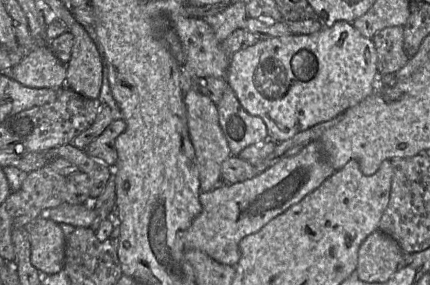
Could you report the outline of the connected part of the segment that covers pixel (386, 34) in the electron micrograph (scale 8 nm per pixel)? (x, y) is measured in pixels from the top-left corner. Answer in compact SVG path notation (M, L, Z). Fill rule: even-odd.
M404 27L384 28L372 40L377 51L379 75L398 72L410 59L404 50Z

